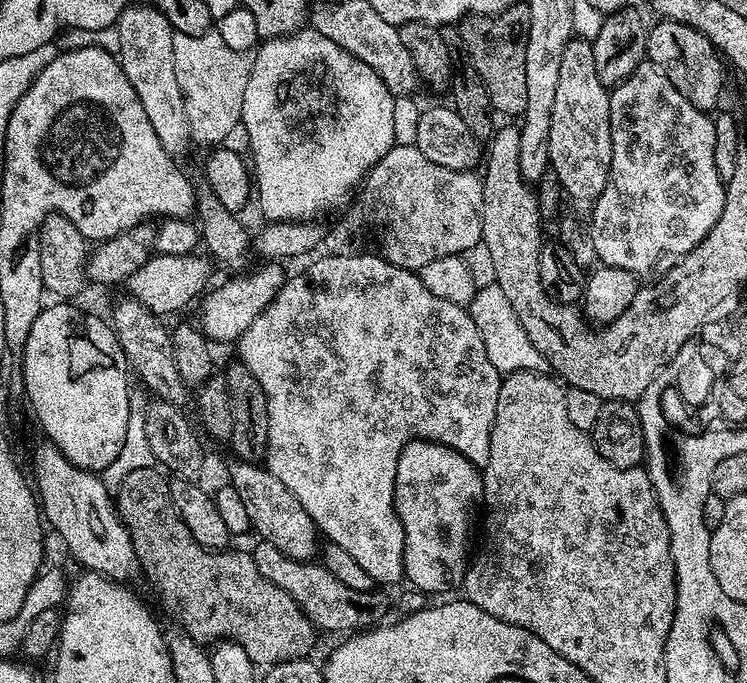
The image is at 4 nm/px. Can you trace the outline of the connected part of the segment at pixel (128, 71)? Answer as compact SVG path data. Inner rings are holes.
M132 2L122 10L115 26L121 43L118 59L122 70L126 78L130 78L130 86L134 86L134 94L138 94L138 102L142 102L146 110L146 118L150 118L150 126L154 126L154 134L158 134L158 142L162 142L162 150L173 158L181 158L190 149L192 135L186 118L184 85L174 70L172 23L150 2Z

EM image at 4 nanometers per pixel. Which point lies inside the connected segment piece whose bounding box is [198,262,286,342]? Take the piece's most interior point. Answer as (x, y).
(227, 312)

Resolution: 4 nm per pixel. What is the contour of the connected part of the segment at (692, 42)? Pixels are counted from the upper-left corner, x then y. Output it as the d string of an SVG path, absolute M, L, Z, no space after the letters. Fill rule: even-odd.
M656 20L657 24L647 29L647 59L670 78L670 82L691 104L706 113L720 100L724 92L725 61L716 48L696 28L677 20Z

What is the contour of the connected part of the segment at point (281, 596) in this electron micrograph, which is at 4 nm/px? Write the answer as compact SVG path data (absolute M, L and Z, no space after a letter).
M153 466L126 474L120 487L115 489L114 499L120 520L130 534L130 542L134 542L134 554L140 563L140 572L148 579L149 586L156 591L165 614L180 627L177 629L205 646L221 640L238 642L257 666L271 666L282 660L307 657L311 653L308 651L316 644L318 629L296 605L294 598L290 598L286 590L274 586L274 582L258 574L258 566L254 566L251 551L213 550L194 542L194 534L186 530L186 522L182 522L172 505L171 494L169 477L159 467Z

